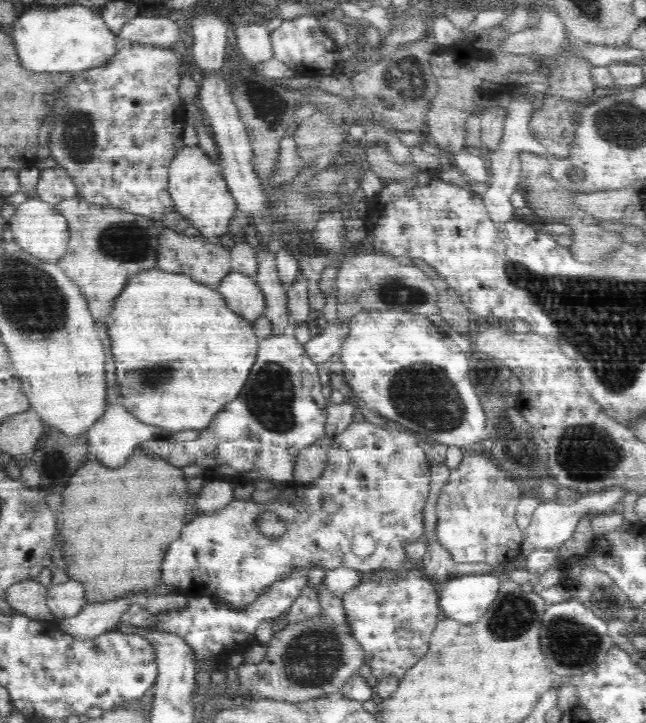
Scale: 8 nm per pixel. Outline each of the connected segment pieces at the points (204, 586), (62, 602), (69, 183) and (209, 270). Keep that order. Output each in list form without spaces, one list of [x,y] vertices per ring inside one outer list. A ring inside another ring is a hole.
[[[365,420],[361,422],[352,421],[347,430],[342,431],[341,434],[336,434],[332,438],[332,446],[330,446],[326,469],[324,469],[322,476],[317,481],[304,485],[295,482],[282,484],[276,498],[274,500],[268,499],[268,501],[272,502],[266,502],[266,504],[255,504],[250,499],[234,499],[230,504],[213,513],[196,514],[191,522],[183,526],[180,538],[175,540],[172,546],[168,548],[166,558],[162,562],[162,581],[166,583],[166,586],[175,588],[180,595],[193,596],[194,598],[196,596],[204,596],[214,600],[224,598],[226,604],[234,604],[234,610],[238,612],[256,601],[274,581],[290,576],[298,568],[305,568],[307,572],[310,572],[312,566],[323,566],[328,572],[328,570],[334,570],[334,568],[350,567],[361,574],[370,574],[370,572],[378,572],[378,570],[387,570],[387,572],[394,572],[394,570],[402,571],[411,563],[402,542],[420,540],[421,536],[425,533],[423,510],[428,500],[428,494],[430,494],[429,484],[431,478],[429,468],[430,464],[426,460],[425,453],[418,446],[418,438],[412,434],[412,431],[400,431],[398,428],[389,429],[388,427],[380,428],[380,426],[375,426],[373,423]],[[264,512],[275,514],[280,520],[285,522],[286,532],[281,537],[267,537],[260,534],[260,531],[256,529],[254,524],[256,524],[260,514],[264,514]]]
[[[74,579],[60,584],[50,584],[47,589],[46,602],[57,620],[78,614],[88,603],[85,599],[84,585]]]
[[[58,165],[41,171],[33,195],[40,197],[44,202],[57,205],[64,199],[74,198],[77,190],[68,171]]]
[[[166,228],[158,236],[156,266],[160,270],[176,274],[184,274],[194,278],[196,282],[202,282],[212,289],[216,289],[220,280],[231,271],[230,251],[217,242],[210,242],[200,236],[187,236],[184,233],[174,232]]]

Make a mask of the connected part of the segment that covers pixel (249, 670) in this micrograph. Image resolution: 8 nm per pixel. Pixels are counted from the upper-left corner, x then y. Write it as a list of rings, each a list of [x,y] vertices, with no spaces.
[[[321,583],[317,586],[318,602],[321,614],[299,623],[285,623],[282,619],[276,623],[273,637],[266,644],[267,655],[258,664],[244,662],[236,668],[239,680],[239,692],[243,700],[253,698],[271,698],[274,700],[299,703],[310,699],[320,698],[333,692],[340,691],[346,681],[364,664],[364,649],[350,633],[350,625],[346,621],[343,599],[332,595],[328,587]]]

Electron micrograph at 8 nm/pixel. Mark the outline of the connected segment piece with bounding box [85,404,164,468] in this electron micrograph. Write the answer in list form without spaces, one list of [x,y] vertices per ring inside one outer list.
[[[108,404],[102,418],[98,418],[97,422],[94,422],[94,425],[85,432],[85,436],[88,438],[89,460],[98,460],[98,463],[106,468],[126,465],[126,460],[129,460],[136,448],[139,448],[142,443],[152,440],[154,434],[158,436],[162,430],[164,429],[139,421],[128,410],[124,410],[121,404],[118,406]]]

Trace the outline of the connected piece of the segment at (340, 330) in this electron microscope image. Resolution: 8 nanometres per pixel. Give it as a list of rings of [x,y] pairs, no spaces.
[[[334,320],[331,324],[325,325],[319,335],[312,337],[305,344],[306,355],[319,366],[328,366],[338,357],[348,330],[348,320]]]

